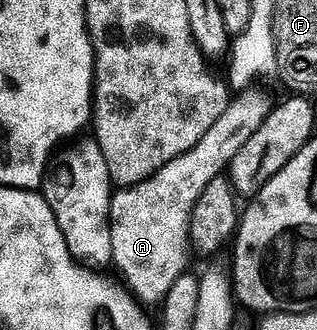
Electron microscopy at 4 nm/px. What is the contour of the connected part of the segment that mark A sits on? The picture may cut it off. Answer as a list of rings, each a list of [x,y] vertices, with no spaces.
[[[243,92],[239,96],[242,97],[239,101],[238,98],[231,100],[224,115],[220,115],[216,127],[212,127],[212,131],[208,131],[208,135],[204,135],[204,139],[200,139],[200,143],[196,143],[192,151],[180,155],[180,159],[172,159],[172,163],[165,165],[159,173],[152,175],[144,183],[119,188],[113,194],[110,213],[114,257],[112,265],[113,268],[118,268],[117,276],[124,282],[125,288],[143,306],[161,306],[168,291],[172,291],[172,283],[176,283],[176,279],[183,277],[191,268],[191,217],[197,201],[214,179],[223,176],[229,170],[230,161],[236,159],[236,151],[240,151],[240,147],[244,147],[244,143],[248,143],[250,136],[262,126],[269,110],[270,105],[258,101],[257,95],[252,92]]]

